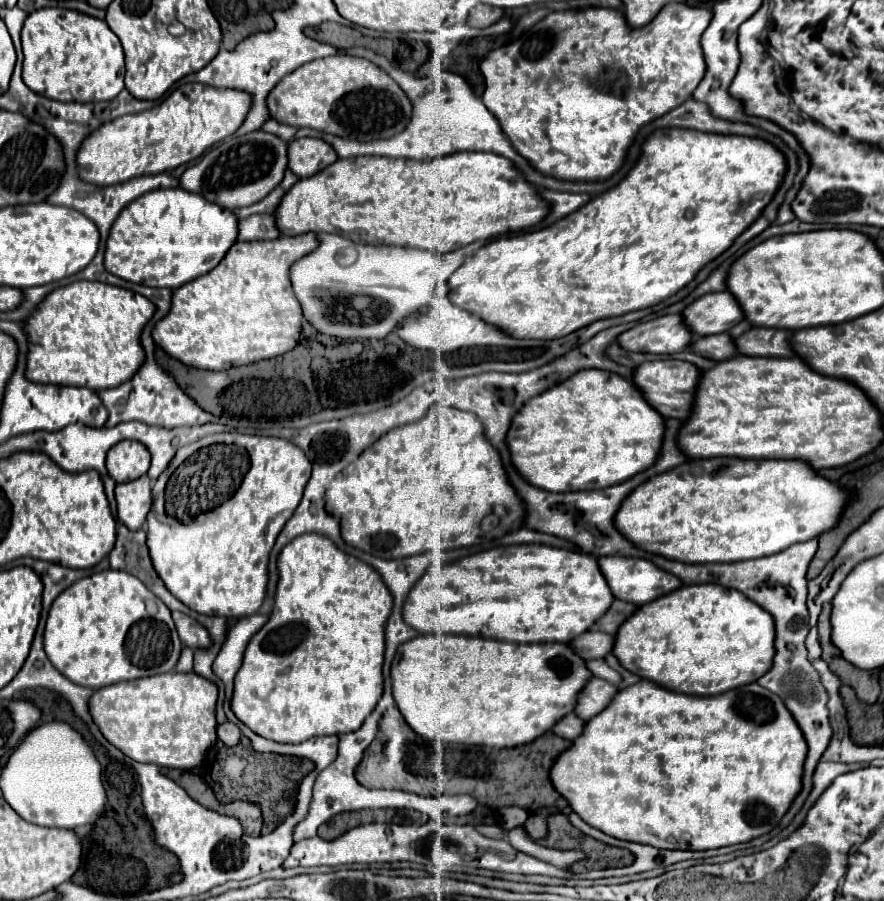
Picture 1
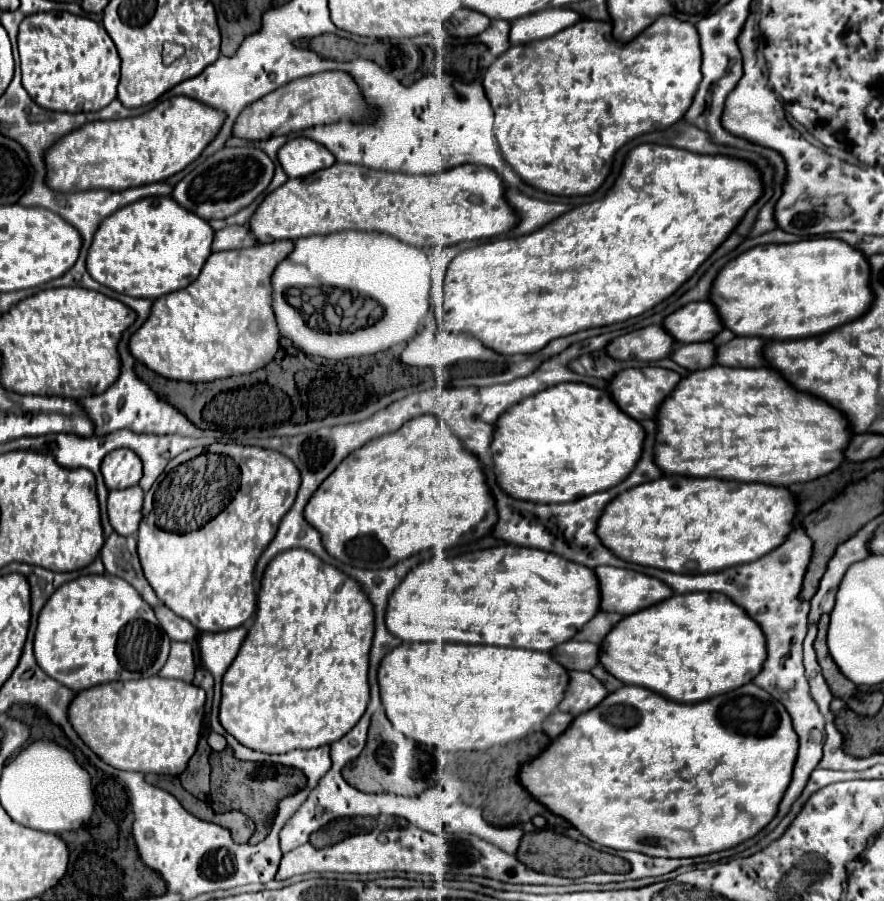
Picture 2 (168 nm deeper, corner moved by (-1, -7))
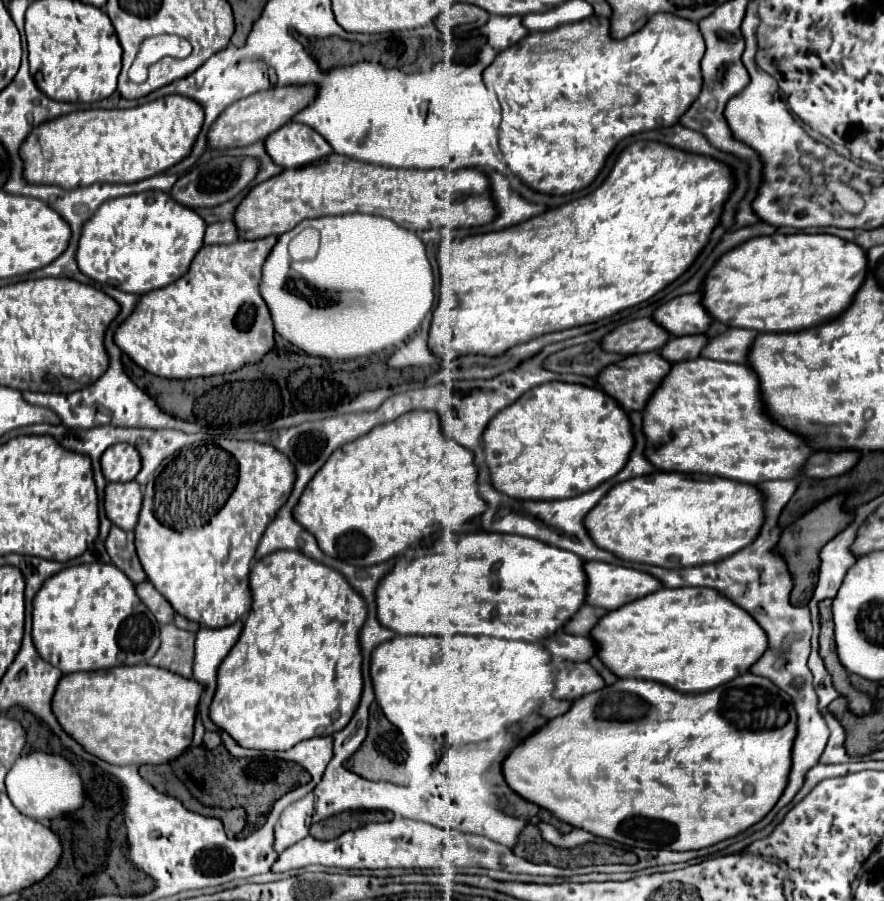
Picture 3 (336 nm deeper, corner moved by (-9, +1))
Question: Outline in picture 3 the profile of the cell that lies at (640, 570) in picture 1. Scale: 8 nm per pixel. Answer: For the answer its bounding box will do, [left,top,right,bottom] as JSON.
[585,562,661,610]

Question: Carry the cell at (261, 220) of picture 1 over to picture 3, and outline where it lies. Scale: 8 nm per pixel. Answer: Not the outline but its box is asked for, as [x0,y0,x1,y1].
[205,220,239,244]

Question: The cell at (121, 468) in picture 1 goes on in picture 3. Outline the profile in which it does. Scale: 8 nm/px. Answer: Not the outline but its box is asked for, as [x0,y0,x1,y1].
[101,444,141,482]

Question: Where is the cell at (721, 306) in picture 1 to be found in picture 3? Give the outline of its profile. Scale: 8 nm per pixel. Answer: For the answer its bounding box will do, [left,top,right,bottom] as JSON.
[653,294,711,336]

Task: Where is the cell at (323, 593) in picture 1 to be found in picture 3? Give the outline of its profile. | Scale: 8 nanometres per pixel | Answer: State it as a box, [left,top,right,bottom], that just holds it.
[211,550,367,750]

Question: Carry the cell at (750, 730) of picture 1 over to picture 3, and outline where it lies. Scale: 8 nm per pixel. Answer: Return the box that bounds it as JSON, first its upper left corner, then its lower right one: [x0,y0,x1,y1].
[503,672,797,850]

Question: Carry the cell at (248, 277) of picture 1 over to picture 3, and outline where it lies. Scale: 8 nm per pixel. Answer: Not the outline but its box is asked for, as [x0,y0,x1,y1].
[115,236,277,378]

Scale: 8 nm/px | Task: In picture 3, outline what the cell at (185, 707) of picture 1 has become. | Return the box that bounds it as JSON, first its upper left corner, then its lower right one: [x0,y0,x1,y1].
[53,664,203,764]

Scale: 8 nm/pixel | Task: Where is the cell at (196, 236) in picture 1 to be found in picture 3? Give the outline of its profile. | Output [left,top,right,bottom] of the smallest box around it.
[77,192,207,294]

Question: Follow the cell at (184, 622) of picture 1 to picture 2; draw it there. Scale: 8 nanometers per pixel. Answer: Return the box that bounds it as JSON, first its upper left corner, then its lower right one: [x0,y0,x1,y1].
[153,606,197,642]

